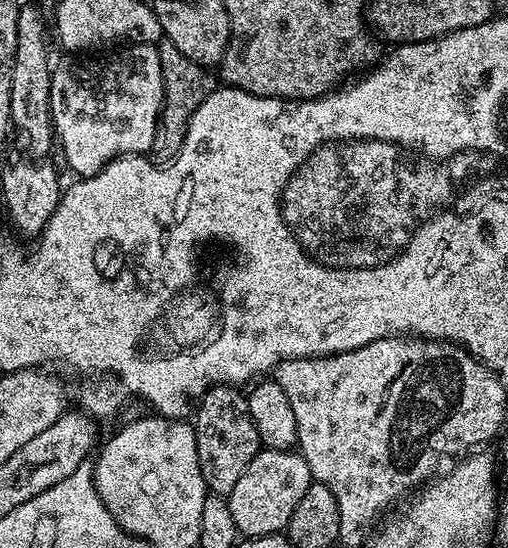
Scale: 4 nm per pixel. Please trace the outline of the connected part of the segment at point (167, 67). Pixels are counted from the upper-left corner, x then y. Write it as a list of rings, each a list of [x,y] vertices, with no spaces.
[[[169,40],[158,42],[159,58],[161,59],[161,79],[163,80],[163,106],[159,112],[157,131],[153,135],[153,143],[149,154],[150,160],[156,163],[170,163],[179,156],[181,147],[185,143],[185,135],[189,131],[189,119],[213,95],[217,82],[210,68],[201,63],[193,63],[189,55],[181,55],[177,47]]]

